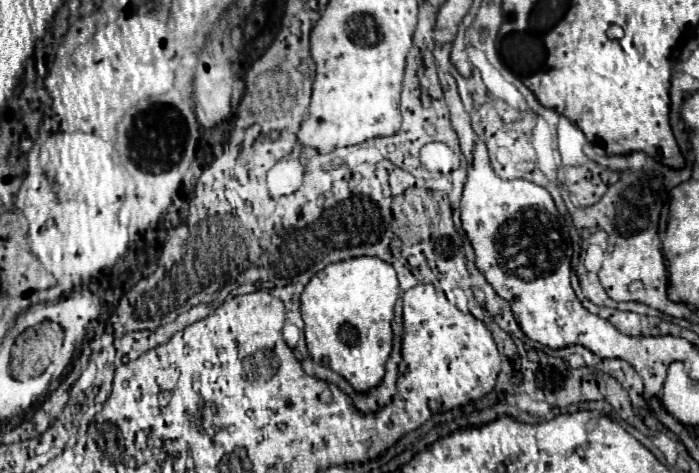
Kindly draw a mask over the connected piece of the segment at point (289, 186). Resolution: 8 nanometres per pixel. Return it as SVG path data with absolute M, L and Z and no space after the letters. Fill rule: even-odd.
M294 150L288 158L278 162L270 172L268 172L268 188L272 196L284 196L292 194L300 188L302 184L302 164L298 162L298 150Z

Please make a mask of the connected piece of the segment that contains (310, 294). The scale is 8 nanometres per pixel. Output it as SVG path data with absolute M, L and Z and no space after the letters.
M358 256L352 260L342 260L336 264L328 264L328 268L320 270L306 284L300 296L300 312L304 320L306 346L314 362L326 364L340 376L344 376L356 392L368 392L376 384L380 384L384 376L384 364L392 350L392 318L394 304L398 300L398 278L396 270L376 258L376 256Z

